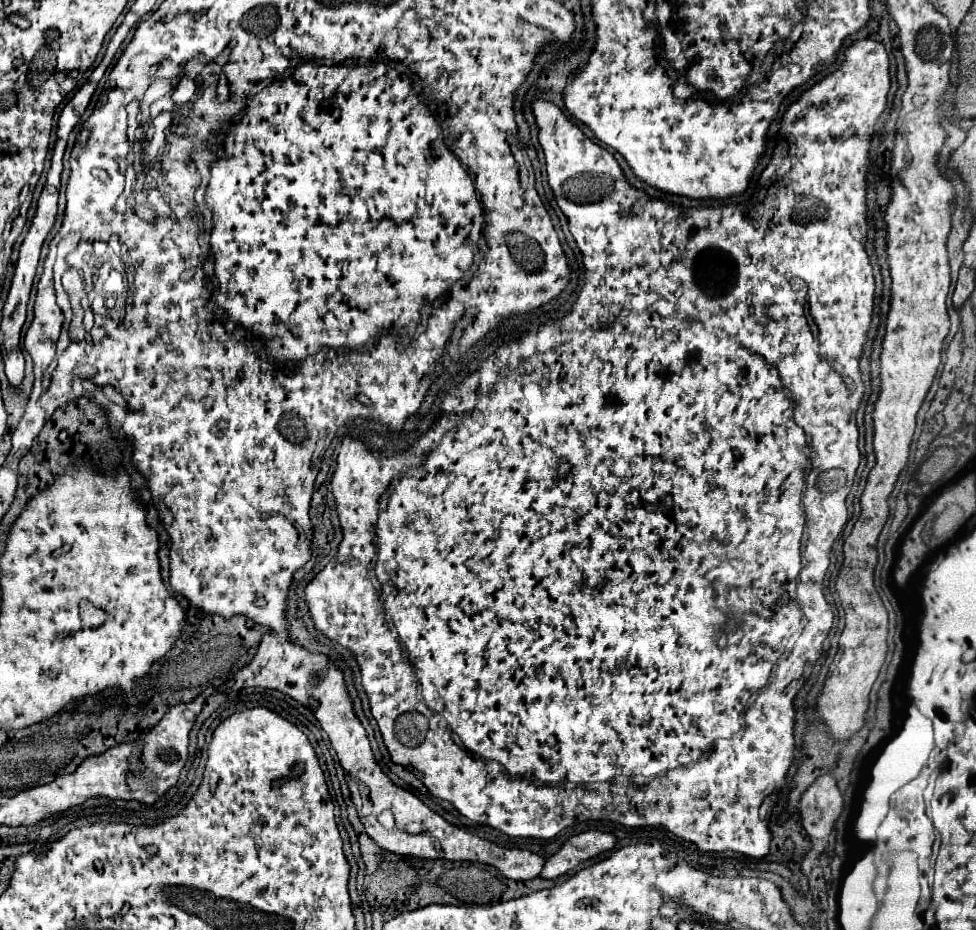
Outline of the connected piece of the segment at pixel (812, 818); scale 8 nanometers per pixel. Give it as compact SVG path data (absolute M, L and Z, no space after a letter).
M831 774L819 776L801 796L799 814L803 828L811 838L827 838L837 816L843 810L843 798Z

